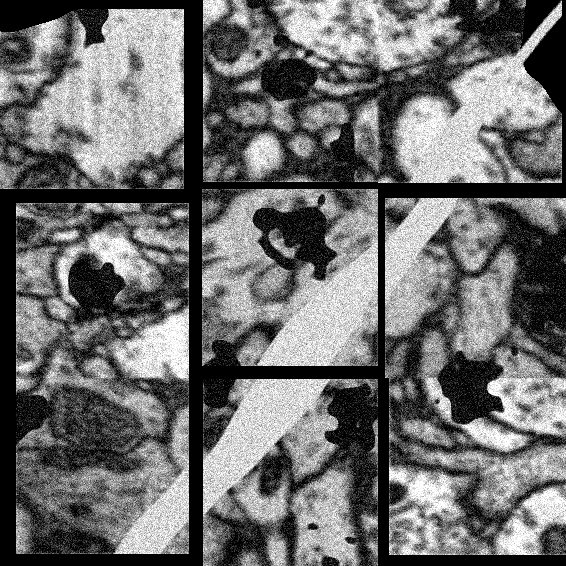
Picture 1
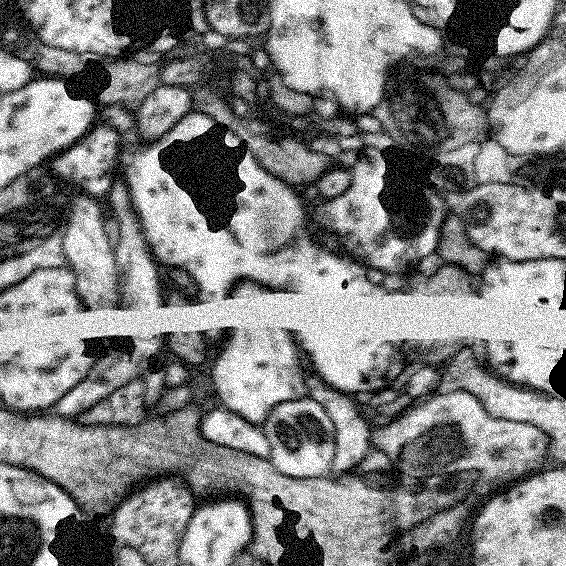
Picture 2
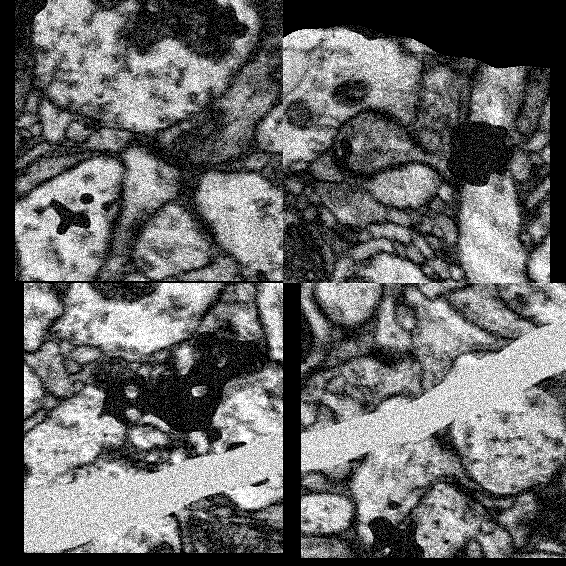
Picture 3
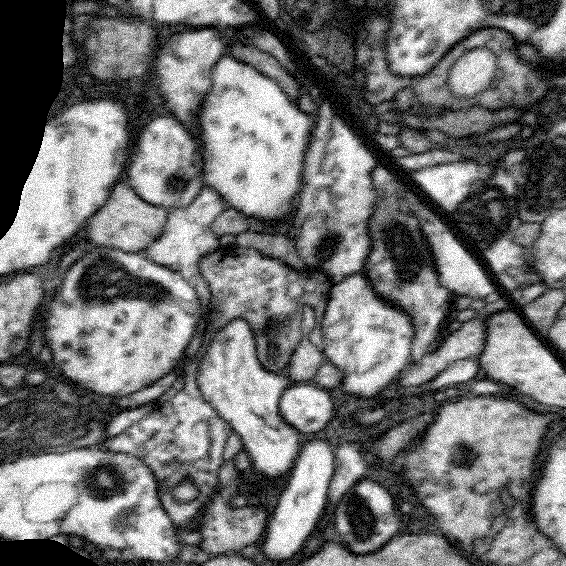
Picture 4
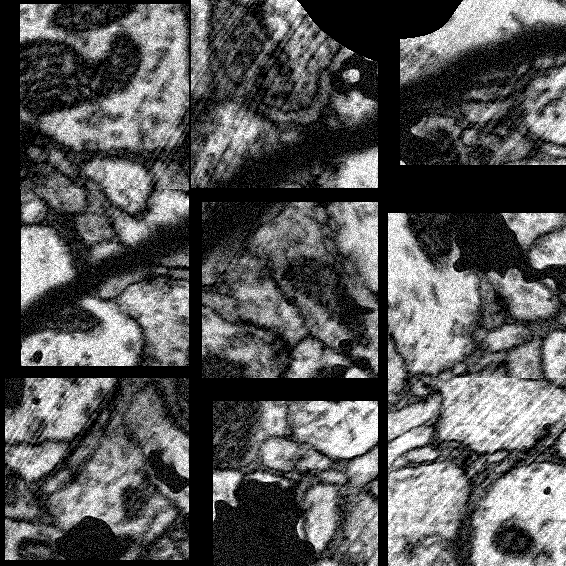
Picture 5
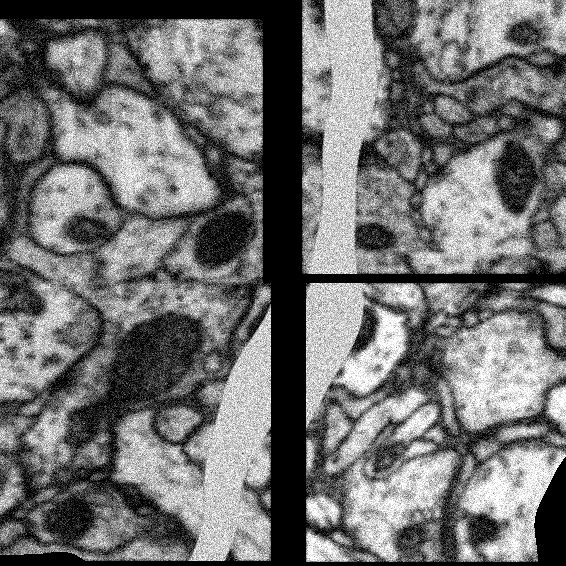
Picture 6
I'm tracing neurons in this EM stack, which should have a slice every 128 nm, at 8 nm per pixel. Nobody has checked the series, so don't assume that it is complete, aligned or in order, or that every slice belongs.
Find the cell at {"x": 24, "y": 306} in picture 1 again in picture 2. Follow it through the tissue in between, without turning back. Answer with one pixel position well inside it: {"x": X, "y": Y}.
{"x": 448, "y": 291}

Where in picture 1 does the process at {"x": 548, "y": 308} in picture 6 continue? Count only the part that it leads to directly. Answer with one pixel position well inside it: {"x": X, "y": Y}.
{"x": 29, "y": 272}

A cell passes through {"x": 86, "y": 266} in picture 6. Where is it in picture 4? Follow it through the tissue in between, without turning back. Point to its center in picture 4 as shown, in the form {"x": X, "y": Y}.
{"x": 126, "y": 222}

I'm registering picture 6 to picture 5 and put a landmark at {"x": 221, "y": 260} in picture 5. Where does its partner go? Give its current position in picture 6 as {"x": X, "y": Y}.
{"x": 252, "y": 247}

